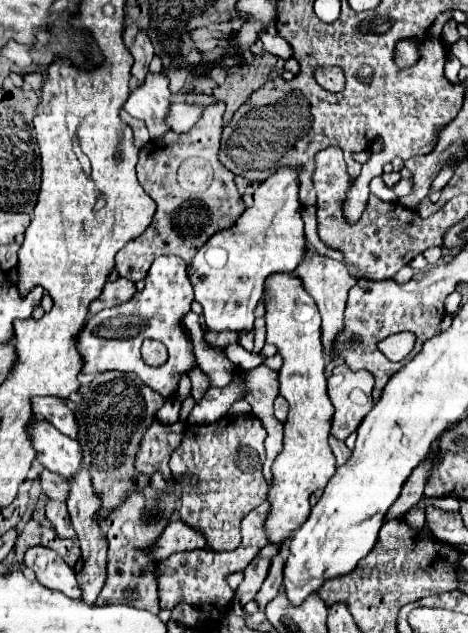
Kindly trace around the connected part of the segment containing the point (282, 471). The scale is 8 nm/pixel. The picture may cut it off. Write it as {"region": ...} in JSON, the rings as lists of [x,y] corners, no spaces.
{"region":[[[274,273],[268,277],[264,289],[266,305],[266,343],[278,347],[278,353],[284,359],[282,369],[278,371],[280,395],[290,403],[290,413],[286,419],[286,439],[280,457],[272,465],[274,485],[268,491],[268,501],[272,505],[270,517],[266,521],[266,533],[272,543],[282,545],[292,531],[296,531],[310,513],[310,495],[316,489],[328,485],[332,473],[336,471],[336,461],[328,445],[330,417],[334,407],[326,395],[326,377],[324,377],[324,355],[322,355],[322,331],[320,331],[320,313],[316,301],[304,289],[300,277],[292,273]]]}

